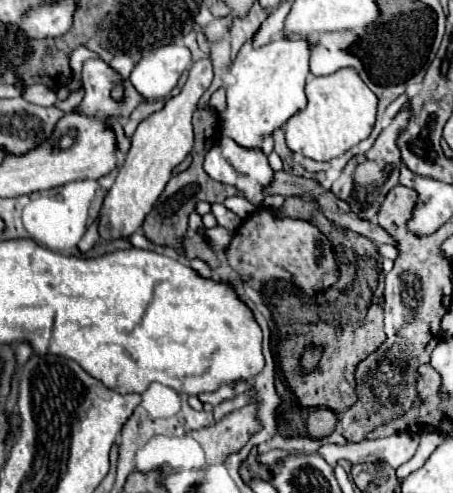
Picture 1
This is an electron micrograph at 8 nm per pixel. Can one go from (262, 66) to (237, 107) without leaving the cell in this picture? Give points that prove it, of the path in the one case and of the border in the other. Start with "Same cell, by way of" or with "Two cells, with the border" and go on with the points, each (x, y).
Same cell, by way of (246, 85)

